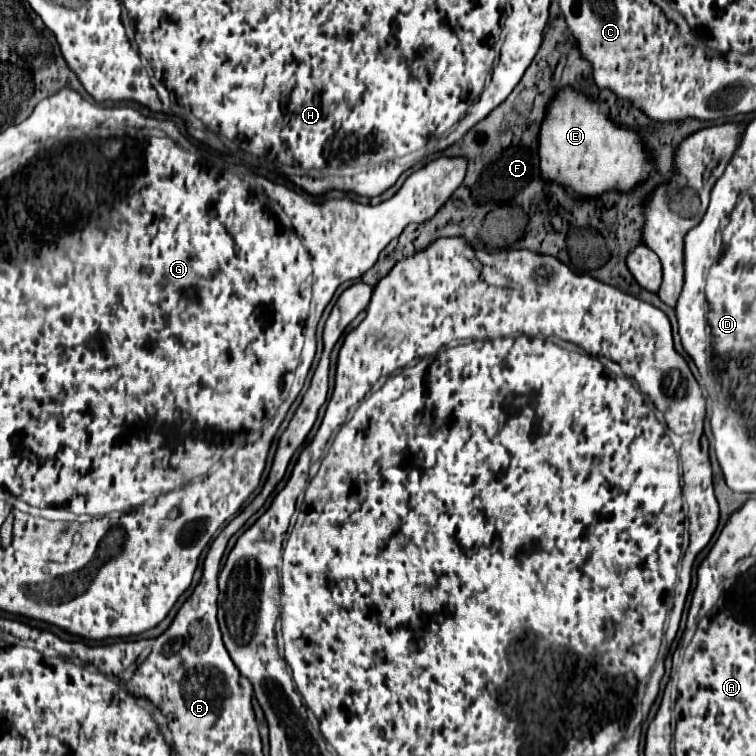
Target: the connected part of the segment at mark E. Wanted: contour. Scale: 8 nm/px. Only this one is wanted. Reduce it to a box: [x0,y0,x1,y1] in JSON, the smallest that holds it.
[540,91,652,197]

